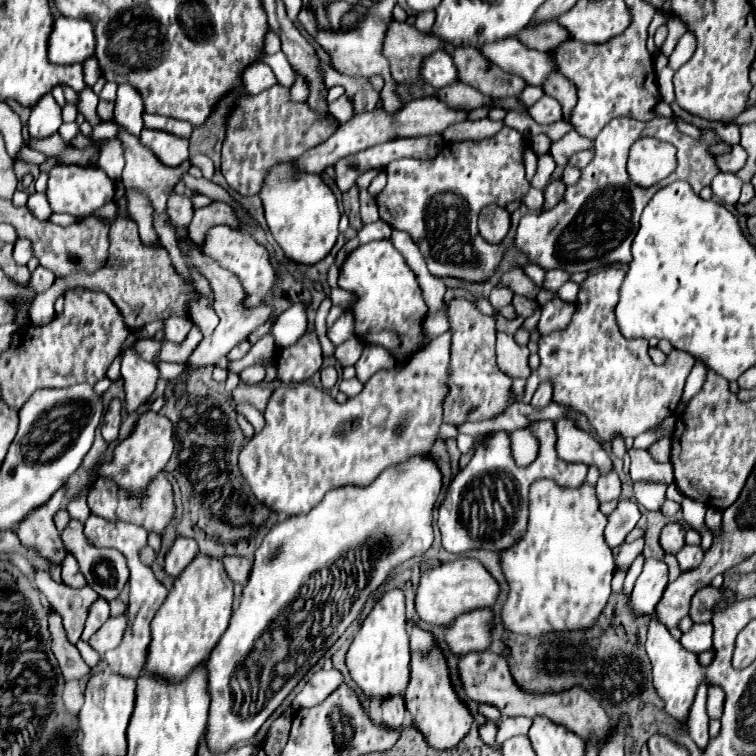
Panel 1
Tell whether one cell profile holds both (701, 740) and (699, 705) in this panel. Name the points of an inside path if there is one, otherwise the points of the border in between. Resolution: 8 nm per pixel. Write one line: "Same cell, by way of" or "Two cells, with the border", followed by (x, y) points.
Same cell, by way of (698, 740)

